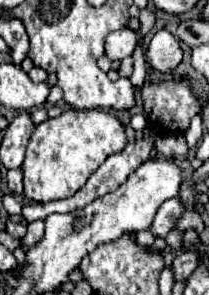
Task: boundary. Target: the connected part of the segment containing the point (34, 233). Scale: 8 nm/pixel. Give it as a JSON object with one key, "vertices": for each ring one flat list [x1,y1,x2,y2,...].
{"vertices":[[40,220,38,222,30,222,28,224,28,232,20,242,22,250,28,252,30,246,34,246,34,244,38,244,38,240,42,240,42,236,44,236,44,222,40,222]]}

